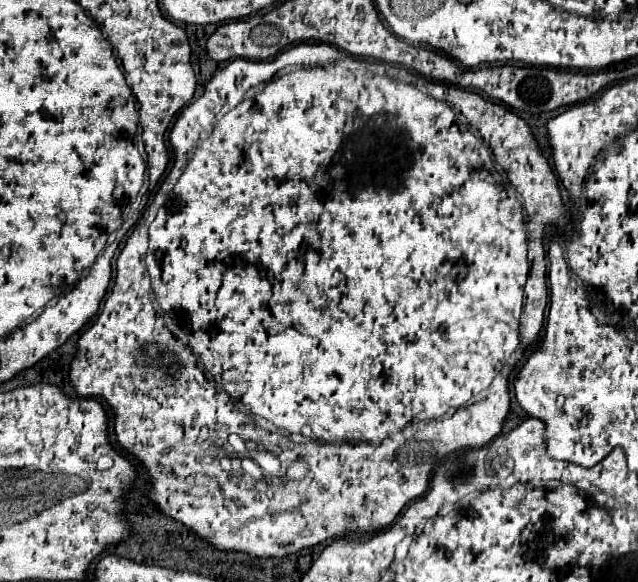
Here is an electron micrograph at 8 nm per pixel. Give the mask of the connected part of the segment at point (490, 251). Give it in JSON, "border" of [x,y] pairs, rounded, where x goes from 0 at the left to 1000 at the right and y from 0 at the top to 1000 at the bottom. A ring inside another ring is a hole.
{"border":[[[469,74],[469,77],[462,77],[462,81],[450,84],[450,88],[444,88],[437,98],[431,98],[431,101],[425,101],[425,105],[384,105],[384,101],[368,101],[368,105],[362,105],[353,119],[346,119],[343,125],[337,125],[334,136],[324,143],[321,160],[318,160],[306,177],[293,180],[293,184],[284,191],[284,198],[277,201],[277,208],[274,208],[274,215],[271,215],[271,222],[268,222],[268,235],[265,235],[265,239],[268,239],[268,253],[271,253],[271,259],[274,259],[274,280],[271,280],[271,290],[265,294],[265,301],[259,304],[255,318],[249,321],[246,342],[227,359],[224,373],[221,373],[215,387],[212,387],[205,407],[199,411],[199,418],[196,418],[190,438],[183,443],[183,476],[180,476],[180,490],[177,490],[177,497],[174,497],[174,507],[168,507],[168,514],[165,514],[165,524],[171,524],[171,545],[165,545],[165,524],[161,524],[161,534],[155,538],[155,545],[149,548],[149,555],[146,555],[146,558],[127,576],[127,582],[124,582],[121,610],[118,610],[114,624],[111,624],[111,641],[108,641],[108,644],[111,644],[111,658],[114,658],[118,672],[121,672],[121,679],[124,679],[124,682],[155,682],[155,686],[161,686],[161,689],[174,699],[174,706],[177,706],[177,713],[180,713],[180,747],[183,747],[187,765],[190,765],[199,778],[205,778],[208,785],[215,785],[218,796],[224,799],[224,809],[237,820],[237,830],[240,830],[240,833],[237,833],[237,844],[234,844],[234,857],[240,857],[240,861],[252,871],[252,878],[255,878],[259,885],[265,885],[268,892],[274,892],[274,895],[293,902],[293,905],[303,909],[315,926],[328,930],[328,933],[331,933],[334,940],[340,940],[340,943],[381,947],[381,950],[393,950],[393,954],[400,954],[400,957],[444,957],[444,954],[462,950],[462,947],[469,947],[469,943],[491,940],[491,936],[497,936],[497,933],[503,933],[503,930],[509,930],[509,926],[516,926],[516,923],[525,926],[525,923],[544,919],[544,916],[550,916],[550,912],[585,912],[585,909],[607,905],[607,902],[625,885],[625,878],[629,878],[641,861],[660,854],[660,851],[672,840],[676,813],[679,813],[679,806],[682,806],[682,799],[685,799],[688,792],[694,792],[704,778],[719,775],[719,771],[726,771],[726,768],[757,768],[757,765],[763,765],[773,751],[779,751],[779,747],[785,744],[788,723],[792,723],[792,716],[795,716],[795,710],[798,710],[798,689],[801,689],[801,686],[798,686],[796,668],[796,646],[801,641],[798,634],[809,629],[810,620],[813,620],[817,610],[820,610],[820,603],[826,600],[826,593],[835,593],[835,589],[842,586],[845,569],[848,569],[848,558],[851,558],[853,553],[854,524],[857,524],[857,476],[854,476],[851,407],[854,407],[854,397],[857,397],[857,387],[861,387],[861,383],[864,383],[864,390],[876,390],[876,393],[886,390],[886,387],[889,387],[889,366],[886,366],[886,359],[882,359],[882,345],[879,345],[879,332],[876,332],[876,311],[873,311],[873,304],[870,304],[870,297],[867,297],[867,290],[864,290],[864,284],[861,284],[861,277],[857,277],[857,270],[848,263],[848,256],[845,256],[845,249],[842,249],[842,242],[839,242],[839,235],[835,235],[829,215],[826,215],[820,204],[813,204],[807,194],[798,194],[798,191],[788,187],[785,180],[773,177],[773,174],[766,174],[766,170],[757,170],[754,163],[748,163],[748,160],[741,160],[741,156],[732,156],[732,153],[723,153],[723,149],[710,149],[710,146],[701,149],[701,146],[691,146],[691,143],[676,143],[676,139],[669,139],[669,153],[682,153],[682,160],[676,160],[676,163],[679,163],[679,167],[688,167],[688,174],[685,174],[685,170],[679,170],[676,163],[657,156],[650,146],[619,139],[618,129],[621,129],[629,117],[614,113],[607,119],[608,112],[610,110],[603,107],[588,110],[588,125],[585,125],[585,122],[575,119],[575,108],[569,101],[560,101],[545,91],[531,88],[531,84],[522,81],[522,77],[513,77],[513,74],[500,74],[500,77]],[[726,201],[732,204],[735,215],[745,215],[745,222],[751,225],[751,232],[757,235],[760,246],[745,232],[745,225],[729,211]],[[770,263],[773,263],[776,277],[792,290],[798,311],[801,311],[801,314],[807,318],[807,325],[817,332],[820,352],[817,352],[817,342],[813,342],[810,328],[807,328],[807,325],[788,308],[788,301],[776,290],[776,277],[773,277]],[[265,328],[268,328],[268,335],[265,335],[265,342],[262,342],[262,352],[255,352],[255,356],[249,359],[252,342],[255,342],[259,332],[265,332]],[[826,397],[829,397],[832,466],[829,466],[829,452],[826,452]],[[359,682],[368,686],[368,689],[375,689],[375,696],[381,696],[397,715],[393,716],[387,706],[365,703],[368,692],[365,692]],[[397,716],[400,720],[401,716],[425,720],[425,725],[431,727],[431,730],[434,730],[437,737],[444,737],[444,741],[453,741],[453,744],[481,744],[484,751],[494,751],[494,754],[503,754],[503,758],[491,758],[491,761],[459,761],[450,747],[444,747],[444,744],[437,744],[437,741],[425,744],[425,741],[415,741],[415,737],[400,734],[400,730],[397,730]],[[663,720],[672,723],[672,727],[660,730],[644,751],[635,751],[635,747],[632,747],[629,737],[632,737],[635,730],[641,730],[641,727],[657,727],[657,723],[663,723]],[[397,737],[403,741],[400,751],[434,758],[434,768],[437,768],[437,775],[440,775],[434,785],[437,785],[437,792],[440,792],[444,802],[450,802],[459,789],[475,785],[475,789],[487,799],[487,813],[481,816],[481,823],[475,823],[475,826],[453,826],[453,823],[447,823],[447,820],[444,820],[444,823],[431,823],[431,820],[428,820],[428,823],[425,823],[428,840],[420,835],[420,852],[412,854],[408,852],[404,845],[408,844],[408,828],[411,826],[401,828],[390,816],[381,816],[378,821],[373,821],[364,814],[362,809],[356,811],[348,808],[343,797],[345,787],[332,787],[331,784],[320,782],[321,770],[324,771],[321,758],[329,756],[339,763],[339,759],[331,754],[346,754],[340,759],[340,765],[345,765],[353,773],[348,758],[356,765],[356,751],[359,751],[362,744],[381,744],[381,747],[393,751],[393,741],[397,741]],[[591,747],[613,747],[613,751],[607,751],[597,765],[578,761],[578,754],[585,754],[585,751],[591,751]]]}

